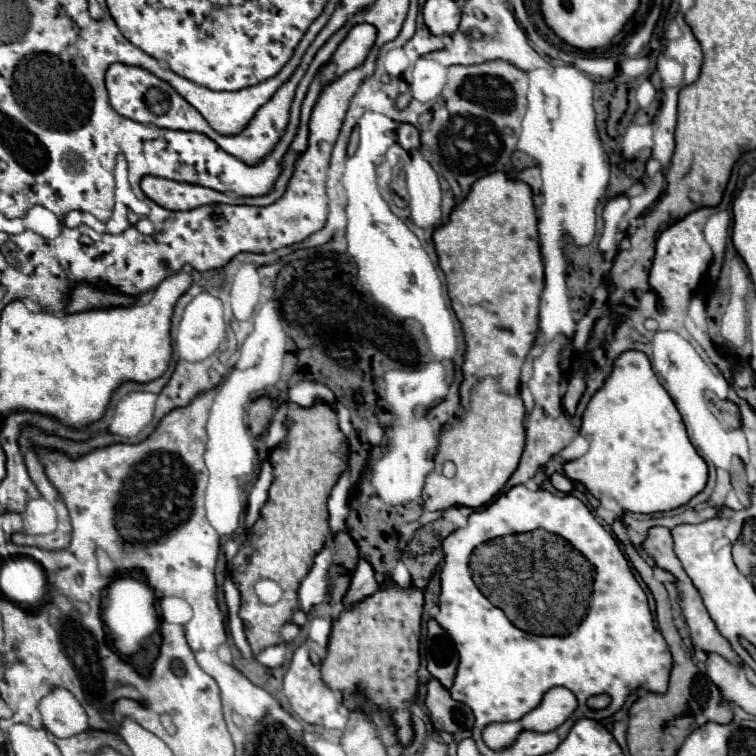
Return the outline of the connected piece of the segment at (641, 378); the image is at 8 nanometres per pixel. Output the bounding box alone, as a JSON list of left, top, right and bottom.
[564,350,708,514]

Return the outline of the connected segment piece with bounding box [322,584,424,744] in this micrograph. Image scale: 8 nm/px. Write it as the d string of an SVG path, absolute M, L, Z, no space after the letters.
M390 584L380 586L372 596L364 598L354 606L354 610L342 612L338 622L332 628L330 644L326 660L322 662L322 680L332 690L356 690L360 688L368 698L372 698L374 704L388 710L392 708L392 720L398 726L398 736L402 744L408 744L412 740L412 726L410 726L410 708L406 702L414 700L414 694L418 690L418 640L420 640L420 622L422 622L422 606L424 606L424 594L422 590L410 586L406 590L396 590Z

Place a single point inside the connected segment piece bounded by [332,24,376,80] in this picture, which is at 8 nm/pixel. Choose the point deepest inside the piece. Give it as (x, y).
(352, 52)

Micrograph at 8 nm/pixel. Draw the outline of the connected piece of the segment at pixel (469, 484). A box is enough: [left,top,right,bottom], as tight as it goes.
[422,172,544,512]

